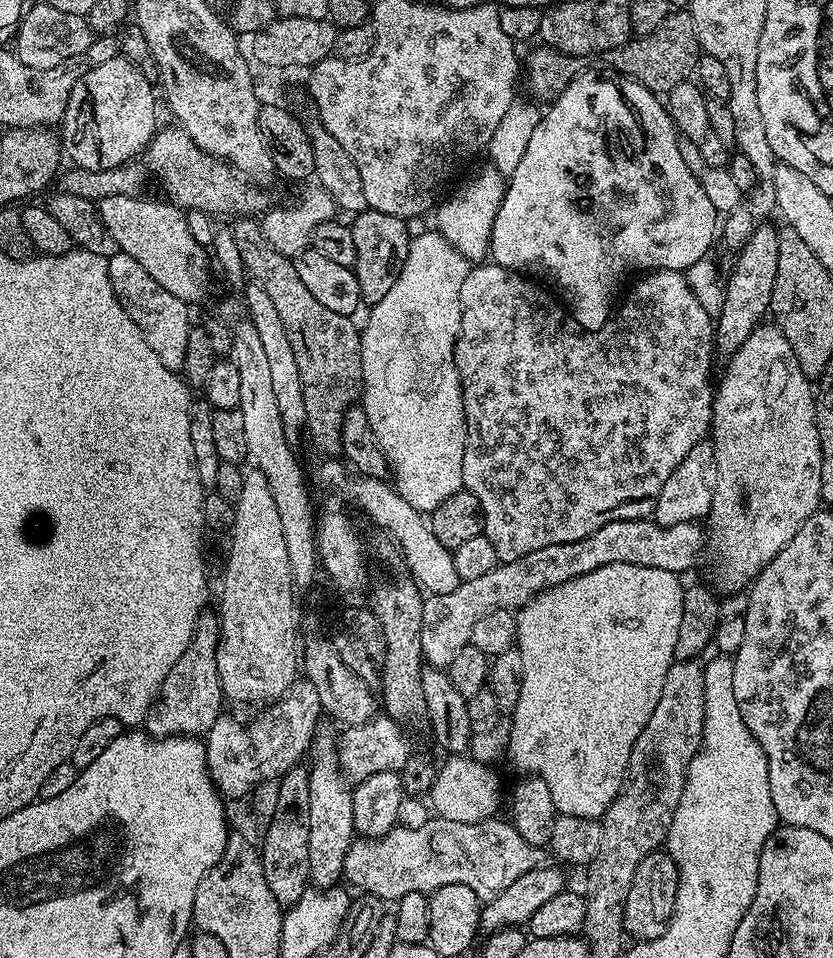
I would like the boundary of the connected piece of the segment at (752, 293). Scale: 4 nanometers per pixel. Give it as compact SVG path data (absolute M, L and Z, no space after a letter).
M772 222L760 224L754 234L738 250L736 269L726 276L723 285L724 301L719 316L714 320L717 357L731 358L742 342L769 315L774 294L774 278L778 278L778 228Z

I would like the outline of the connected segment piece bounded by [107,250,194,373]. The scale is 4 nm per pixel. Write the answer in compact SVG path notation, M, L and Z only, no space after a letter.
M116 251L114 255L107 257L108 277L110 286L126 314L142 330L142 338L150 342L150 350L162 358L162 366L166 366L171 372L179 373L184 366L186 358L186 340L190 338L190 330L194 327L194 320L188 317L189 305L184 304L170 290L158 286L150 274L130 254Z

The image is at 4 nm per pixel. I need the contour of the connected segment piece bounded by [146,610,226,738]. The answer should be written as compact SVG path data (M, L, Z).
M205 610L201 612L196 629L192 635L192 640L186 646L186 654L174 662L174 670L166 674L166 682L162 682L160 695L156 697L152 708L148 712L146 730L152 736L194 736L203 737L214 726L214 722L222 715L223 704L226 704L224 689L220 686L218 678L218 658L216 657L216 647L220 641L220 618L215 611Z

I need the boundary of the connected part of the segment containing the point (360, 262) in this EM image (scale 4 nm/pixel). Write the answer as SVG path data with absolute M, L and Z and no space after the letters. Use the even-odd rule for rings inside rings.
M365 210L351 217L350 227L354 234L354 254L356 255L355 274L361 301L371 306L382 302L382 297L394 286L394 278L406 262L408 247L412 241L409 225L394 214L382 214Z

